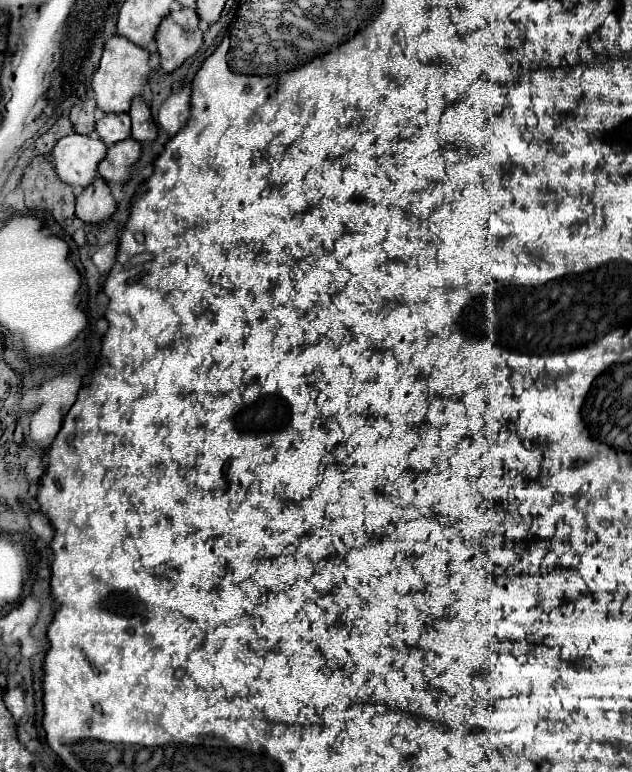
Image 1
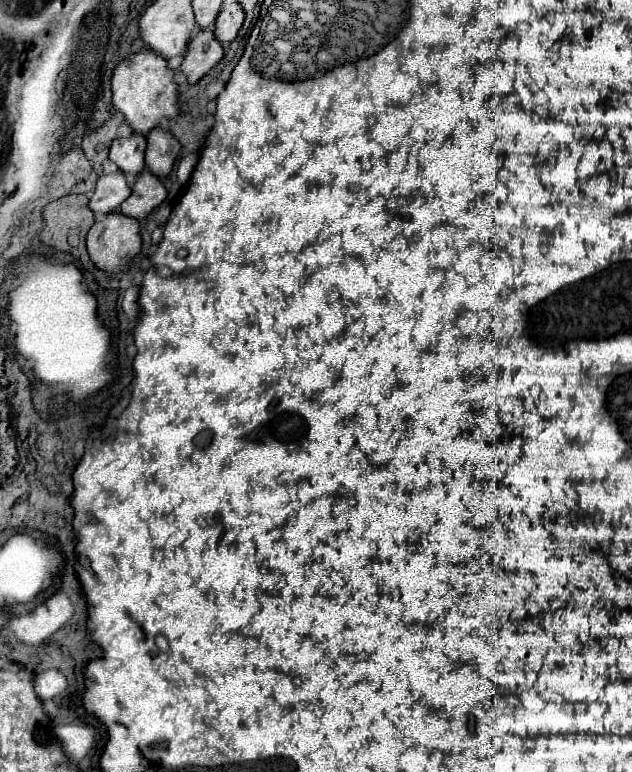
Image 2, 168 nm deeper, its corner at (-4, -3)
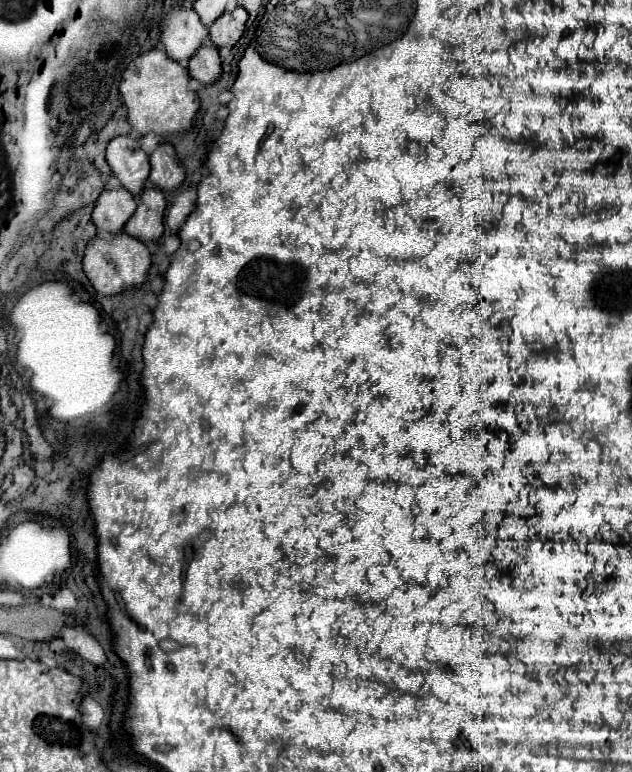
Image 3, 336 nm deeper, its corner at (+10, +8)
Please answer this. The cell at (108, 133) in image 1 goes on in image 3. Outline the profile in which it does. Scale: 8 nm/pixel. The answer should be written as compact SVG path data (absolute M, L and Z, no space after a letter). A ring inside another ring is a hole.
M135 135L115 137L107 145L107 163L119 183L133 195L141 195L151 171L149 155L141 149Z

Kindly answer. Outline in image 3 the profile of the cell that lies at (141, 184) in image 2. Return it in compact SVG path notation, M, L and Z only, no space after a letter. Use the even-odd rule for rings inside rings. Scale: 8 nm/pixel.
M147 187L137 199L137 211L125 225L125 231L135 239L157 243L163 235L163 215L167 199L157 187Z

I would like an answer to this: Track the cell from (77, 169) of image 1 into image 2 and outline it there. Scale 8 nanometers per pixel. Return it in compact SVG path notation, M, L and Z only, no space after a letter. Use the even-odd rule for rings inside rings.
M101 172L95 190L89 198L89 208L95 214L109 214L119 210L119 204L129 196L129 184L123 172Z

